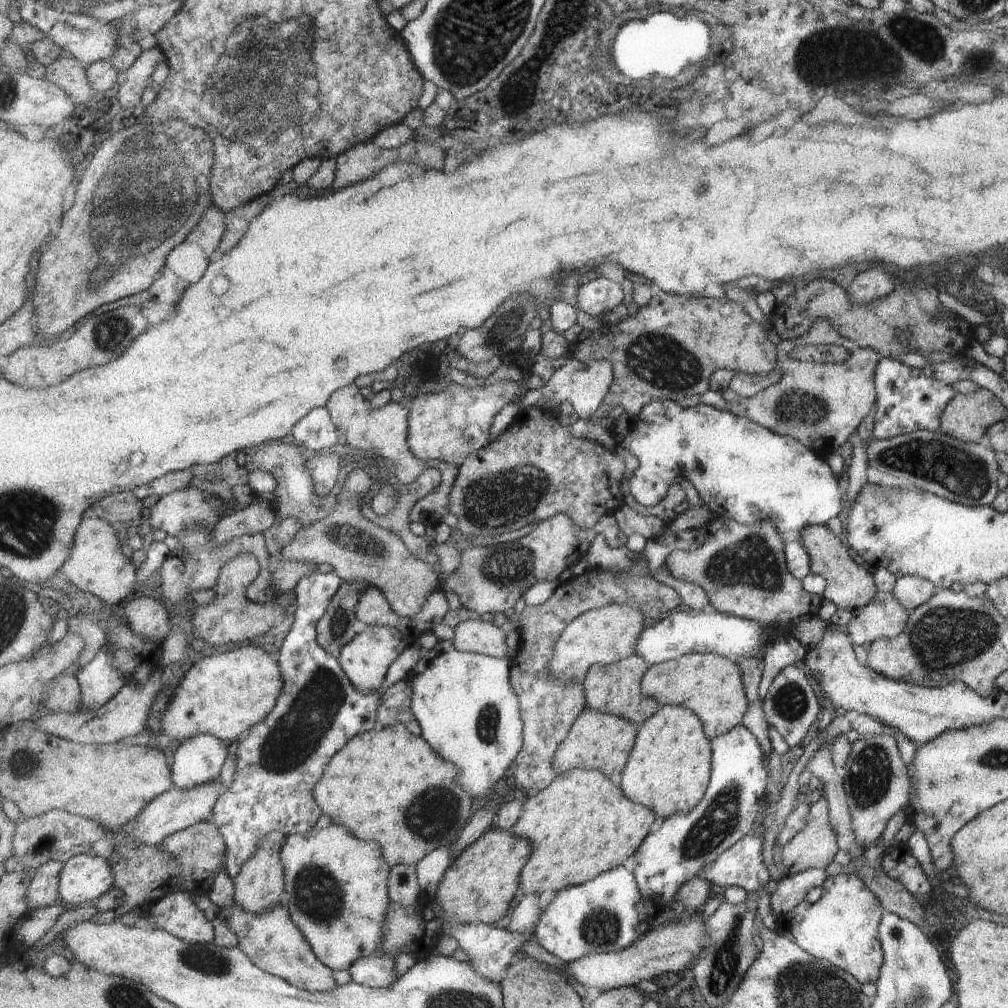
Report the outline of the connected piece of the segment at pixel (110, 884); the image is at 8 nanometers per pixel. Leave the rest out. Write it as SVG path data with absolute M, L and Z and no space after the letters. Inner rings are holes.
M81 854L65 863L61 878L61 898L77 907L93 904L117 884L112 862L91 854Z

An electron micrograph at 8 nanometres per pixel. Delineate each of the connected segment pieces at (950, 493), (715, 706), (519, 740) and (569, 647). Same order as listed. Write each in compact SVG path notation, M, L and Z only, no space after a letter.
M919 430L894 438L871 438L865 443L865 448L868 468L906 480L948 502L964 506L991 506L997 496L1000 464L994 450L980 443L962 442L940 430Z
M694 653L678 660L649 667L643 687L646 696L656 696L663 706L686 706L695 711L704 723L705 733L712 740L720 734L742 725L749 708L741 667L733 658L714 653Z
M440 641L436 648L423 651L413 668L414 696L412 708L423 728L423 736L462 770L462 786L475 797L478 806L495 796L498 782L510 772L525 745L525 719L521 696L514 690L513 663L508 658L496 658L482 653L458 650L453 641Z
M616 603L591 610L577 618L560 636L550 672L560 682L585 684L587 673L594 665L611 665L636 655L638 642L648 624L644 611L636 606Z

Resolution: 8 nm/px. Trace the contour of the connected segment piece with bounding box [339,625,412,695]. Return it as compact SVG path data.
M371 625L345 646L339 658L354 686L362 691L362 694L371 695L377 693L386 684L385 678L388 678L392 664L404 654L404 650L411 643L411 640L404 637L402 632L393 626Z

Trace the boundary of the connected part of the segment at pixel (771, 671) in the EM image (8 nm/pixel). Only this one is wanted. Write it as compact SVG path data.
M780 636L766 648L763 654L763 675L758 692L760 700L764 700L768 694L770 685L774 682L775 676L778 676L778 672L782 672L790 664L796 664L797 660L803 660L806 652L807 645L794 637Z

